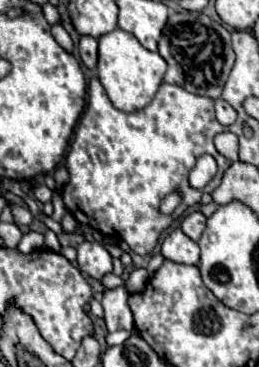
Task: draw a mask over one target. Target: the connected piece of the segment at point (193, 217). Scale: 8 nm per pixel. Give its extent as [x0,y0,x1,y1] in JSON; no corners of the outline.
[181,213,207,241]

